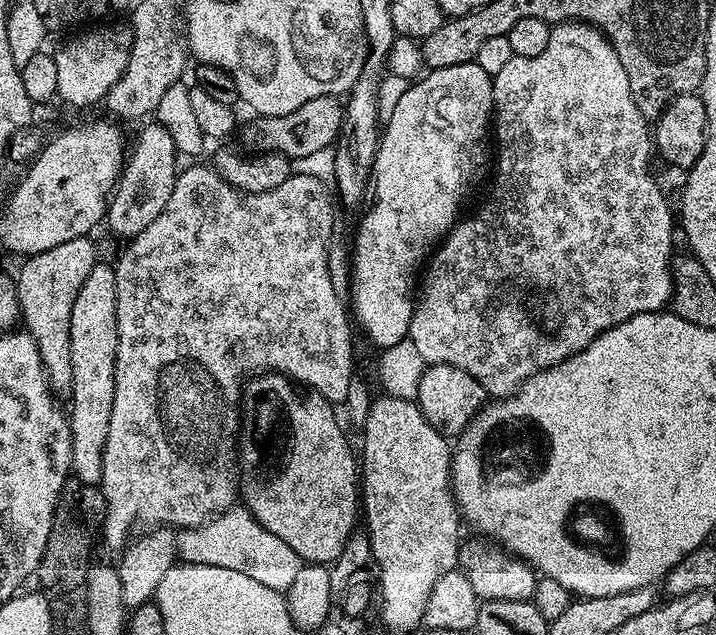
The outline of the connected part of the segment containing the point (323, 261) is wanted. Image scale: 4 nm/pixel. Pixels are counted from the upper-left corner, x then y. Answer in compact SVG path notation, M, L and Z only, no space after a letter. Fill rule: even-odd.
M196 164L193 168L188 168L177 175L173 186L173 193L170 194L169 201L166 202L165 208L157 218L151 222L150 226L146 226L141 233L137 234L130 240L128 249L120 256L120 261L114 264L117 282L117 358L116 358L116 377L114 378L114 404L110 413L109 433L106 435L106 444L104 450L104 465L101 468L101 480L99 489L104 493L104 503L106 505L106 515L102 525L102 540L105 540L110 547L120 550L129 543L130 535L128 531L135 526L136 523L148 524L144 526L167 526L173 530L184 528L198 528L204 525L213 517L219 517L221 513L227 512L237 503L238 500L238 484L232 481L232 468L228 463L232 460L232 447L236 444L236 427L240 424L240 412L236 407L239 406L240 400L242 404L242 384L240 388L240 379L247 372L251 374L279 374L287 376L289 380L297 385L303 386L305 389L316 392L319 396L324 396L329 402L337 402L336 400L344 400L348 396L348 391L352 388L352 328L349 313L346 311L346 304L340 301L341 293L334 286L334 282L330 278L330 270L328 269L328 249L332 236L332 202L328 198L329 189L326 184L315 176L299 176L291 174L286 178L280 186L274 190L267 190L265 193L250 193L238 190L234 186L230 186L230 182L226 182L220 177L215 168Z

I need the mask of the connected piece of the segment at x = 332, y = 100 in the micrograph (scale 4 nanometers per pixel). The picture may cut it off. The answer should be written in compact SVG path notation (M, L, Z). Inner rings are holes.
M336 96L311 98L293 113L280 117L252 118L244 128L244 140L250 147L261 153L276 153L289 161L303 158L323 148L332 148L340 134L344 121L344 104Z

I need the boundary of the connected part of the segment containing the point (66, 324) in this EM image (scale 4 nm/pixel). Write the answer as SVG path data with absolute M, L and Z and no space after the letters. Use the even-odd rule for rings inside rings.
M79 236L54 250L46 250L37 256L27 257L20 272L15 273L20 315L26 331L34 338L38 354L42 358L48 386L53 393L72 391L70 320L78 292L93 267L98 264L96 244L88 236Z

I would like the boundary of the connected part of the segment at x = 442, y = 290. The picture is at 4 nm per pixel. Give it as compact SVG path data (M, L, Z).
M565 20L563 24L553 27L550 42L542 54L535 58L512 56L504 69L498 70L498 74L492 77L492 107L494 175L491 177L492 189L488 192L488 201L473 216L465 215L456 223L427 261L428 277L424 280L424 289L421 292L419 289L418 299L412 309L407 339L414 344L425 365L449 364L464 370L484 387L489 397L507 398L531 376L569 360L606 330L638 314L659 312L669 307L672 299L674 208L668 205L659 182L648 173L648 159L654 156L650 121L640 113L638 106L634 106L626 66L622 66L618 54L614 54L614 46L610 46L607 36L592 25L582 24L579 20Z

